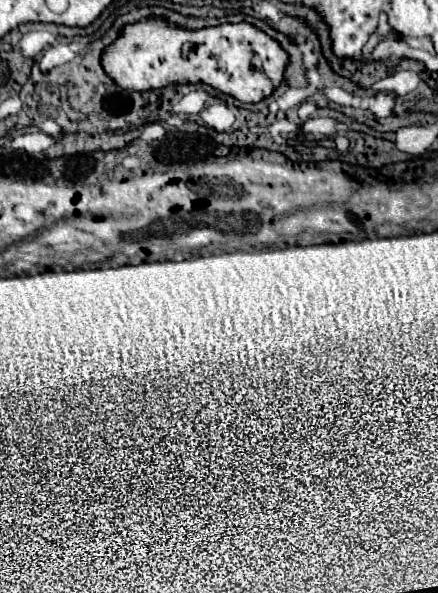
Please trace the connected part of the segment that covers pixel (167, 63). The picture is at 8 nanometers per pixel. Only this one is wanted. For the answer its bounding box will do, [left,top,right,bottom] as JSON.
[100,16,288,102]

